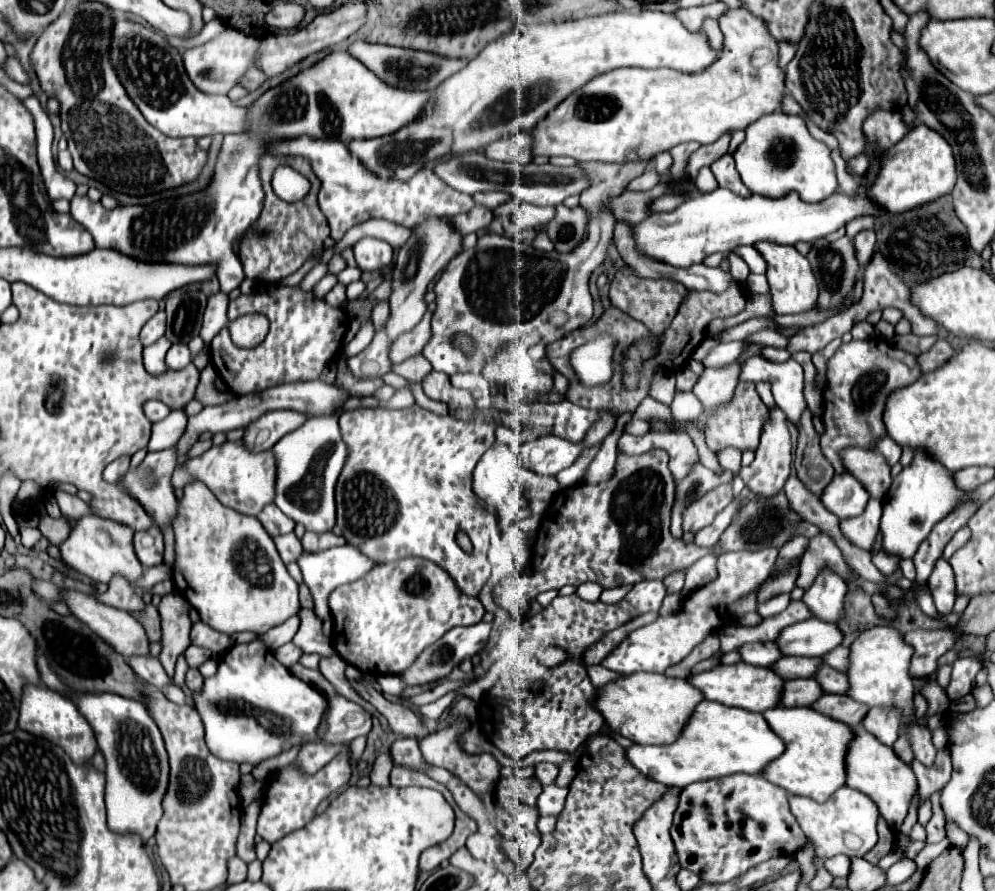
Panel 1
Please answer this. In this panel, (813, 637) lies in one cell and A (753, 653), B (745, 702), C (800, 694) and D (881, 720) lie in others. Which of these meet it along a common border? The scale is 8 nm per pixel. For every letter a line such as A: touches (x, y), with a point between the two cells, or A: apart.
A: touches (778, 649)
B: apart
C: apart
D: apart

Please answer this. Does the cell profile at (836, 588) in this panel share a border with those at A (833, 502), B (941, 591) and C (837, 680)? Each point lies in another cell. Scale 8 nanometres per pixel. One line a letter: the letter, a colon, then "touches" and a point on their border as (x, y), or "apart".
A: apart
B: apart
C: apart

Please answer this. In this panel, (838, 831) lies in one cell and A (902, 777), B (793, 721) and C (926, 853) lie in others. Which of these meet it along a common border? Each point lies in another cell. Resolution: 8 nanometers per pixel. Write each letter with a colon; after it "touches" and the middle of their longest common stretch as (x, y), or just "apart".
A: touches (866, 796)
B: touches (814, 799)
C: apart

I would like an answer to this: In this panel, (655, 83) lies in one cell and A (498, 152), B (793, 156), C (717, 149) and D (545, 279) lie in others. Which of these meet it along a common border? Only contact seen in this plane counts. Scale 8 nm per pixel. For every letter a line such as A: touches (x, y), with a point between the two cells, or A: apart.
A: touches (533, 142)
B: touches (761, 117)
C: touches (716, 139)
D: touches (616, 163)

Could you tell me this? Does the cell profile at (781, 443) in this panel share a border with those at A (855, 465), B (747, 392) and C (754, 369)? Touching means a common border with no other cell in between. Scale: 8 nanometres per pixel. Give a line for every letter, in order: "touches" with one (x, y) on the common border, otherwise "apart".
A: apart
B: touches (762, 429)
C: touches (783, 413)

